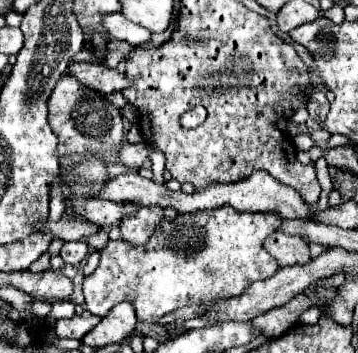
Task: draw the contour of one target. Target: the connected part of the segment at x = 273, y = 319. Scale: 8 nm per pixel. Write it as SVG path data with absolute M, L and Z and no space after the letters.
M298 294L294 296L286 306L280 306L280 308L274 308L258 318L254 318L254 326L258 326L258 330L262 330L262 336L282 336L286 330L290 330L300 314L304 310L308 310L312 306L312 300L306 296L306 294Z

